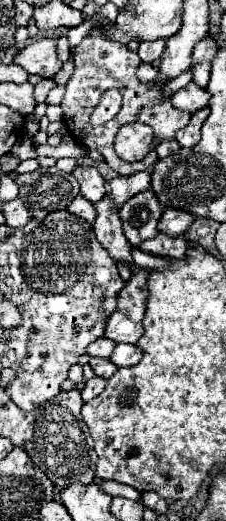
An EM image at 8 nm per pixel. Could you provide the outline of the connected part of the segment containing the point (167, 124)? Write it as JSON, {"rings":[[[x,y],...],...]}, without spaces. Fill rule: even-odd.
{"rings":[[[93,30],[89,32],[83,42],[79,46],[73,46],[71,48],[71,54],[73,54],[73,64],[75,64],[75,70],[67,82],[67,92],[65,92],[65,98],[61,102],[61,108],[63,108],[63,122],[65,122],[65,128],[77,138],[83,142],[83,146],[87,150],[97,150],[99,154],[103,154],[105,162],[117,172],[117,174],[123,174],[123,176],[129,176],[129,174],[135,174],[139,170],[147,170],[151,172],[155,162],[157,162],[157,152],[155,148],[161,140],[165,138],[175,138],[175,132],[181,130],[185,124],[189,124],[191,120],[191,114],[187,110],[177,110],[173,104],[171,104],[171,94],[165,96],[163,90],[167,86],[169,80],[161,80],[161,82],[141,82],[137,78],[137,66],[141,64],[141,58],[129,50],[127,46],[123,46],[121,42],[115,42],[111,38],[105,38],[105,34],[101,34],[101,30]],[[109,88],[117,88],[123,96],[123,106],[121,106],[121,112],[105,122],[103,126],[91,126],[89,124],[89,116],[91,112],[95,110],[95,106],[99,104],[101,96],[105,90]],[[131,120],[137,120],[137,122],[145,122],[149,124],[154,131],[154,143],[153,149],[150,154],[147,154],[141,162],[135,162],[135,164],[129,164],[125,160],[121,160],[115,150],[113,150],[113,140],[115,140],[115,134],[117,130],[131,122]]]}

